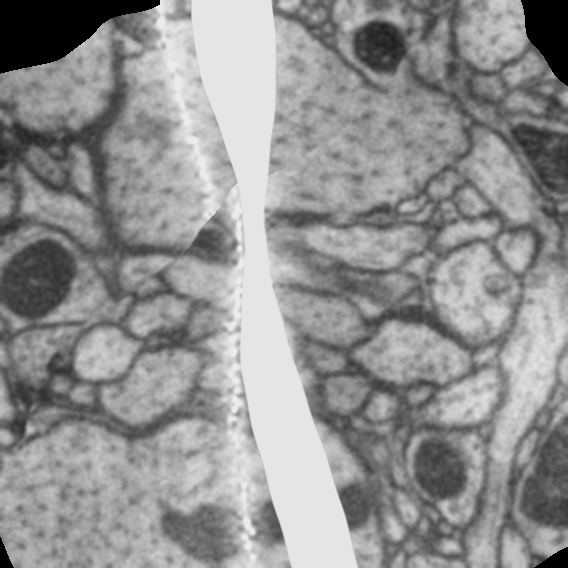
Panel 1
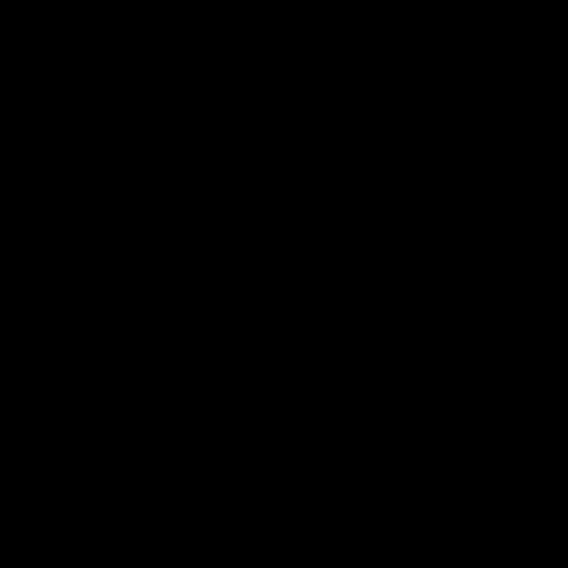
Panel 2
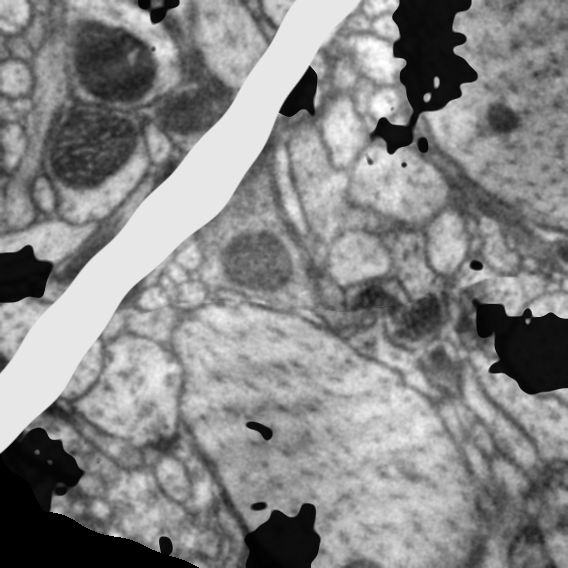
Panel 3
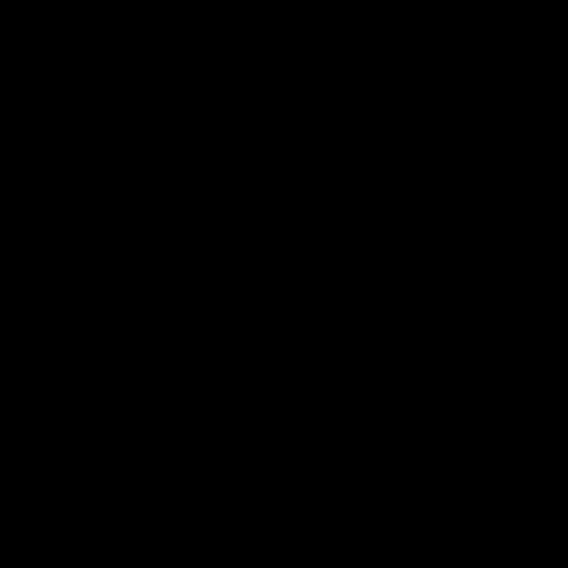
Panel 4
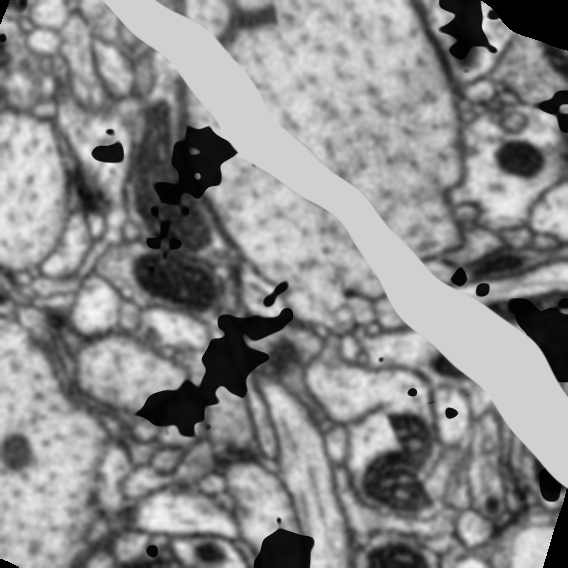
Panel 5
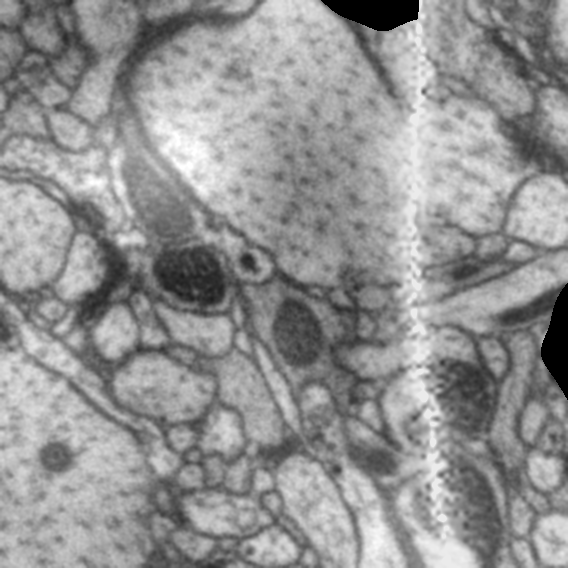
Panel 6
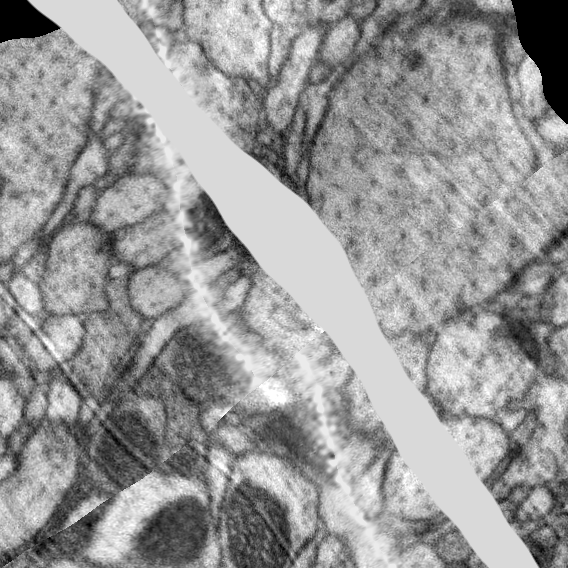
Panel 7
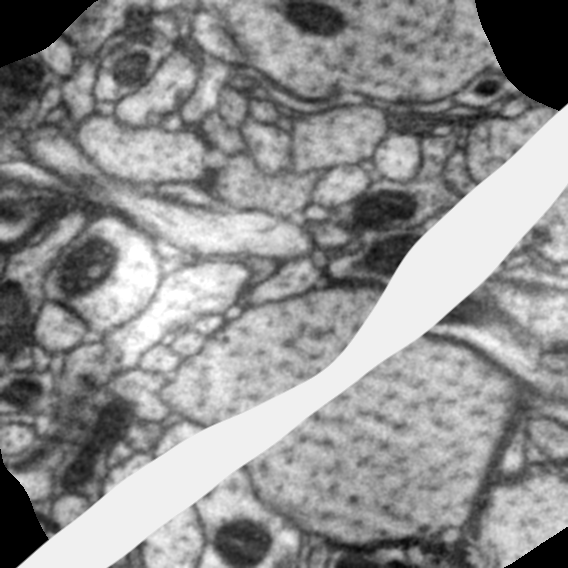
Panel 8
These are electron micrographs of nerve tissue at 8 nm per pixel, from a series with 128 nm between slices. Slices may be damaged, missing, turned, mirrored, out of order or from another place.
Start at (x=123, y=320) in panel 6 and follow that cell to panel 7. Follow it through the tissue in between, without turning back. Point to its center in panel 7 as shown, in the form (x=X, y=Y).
(x=128, y=200)

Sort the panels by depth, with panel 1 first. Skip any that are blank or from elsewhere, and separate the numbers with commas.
1, 8, 5, 6, 3, 7

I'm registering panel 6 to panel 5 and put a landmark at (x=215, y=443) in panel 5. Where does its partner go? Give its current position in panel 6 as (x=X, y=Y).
(x=252, y=431)

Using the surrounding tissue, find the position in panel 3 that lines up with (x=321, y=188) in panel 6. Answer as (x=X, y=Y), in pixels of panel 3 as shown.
(x=275, y=390)

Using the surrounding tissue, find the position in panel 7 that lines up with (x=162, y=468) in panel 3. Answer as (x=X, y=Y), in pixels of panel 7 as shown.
(x=561, y=313)

